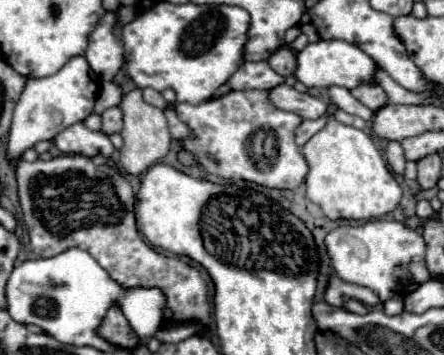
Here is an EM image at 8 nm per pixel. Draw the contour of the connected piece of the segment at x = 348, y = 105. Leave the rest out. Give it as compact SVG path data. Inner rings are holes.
M333 85L333 87L327 89L327 95L329 95L331 103L335 103L339 109L343 109L343 111L347 111L351 115L357 115L357 117L361 117L365 121L369 121L373 117L373 111L367 109L363 103L359 103L345 87L335 87Z

